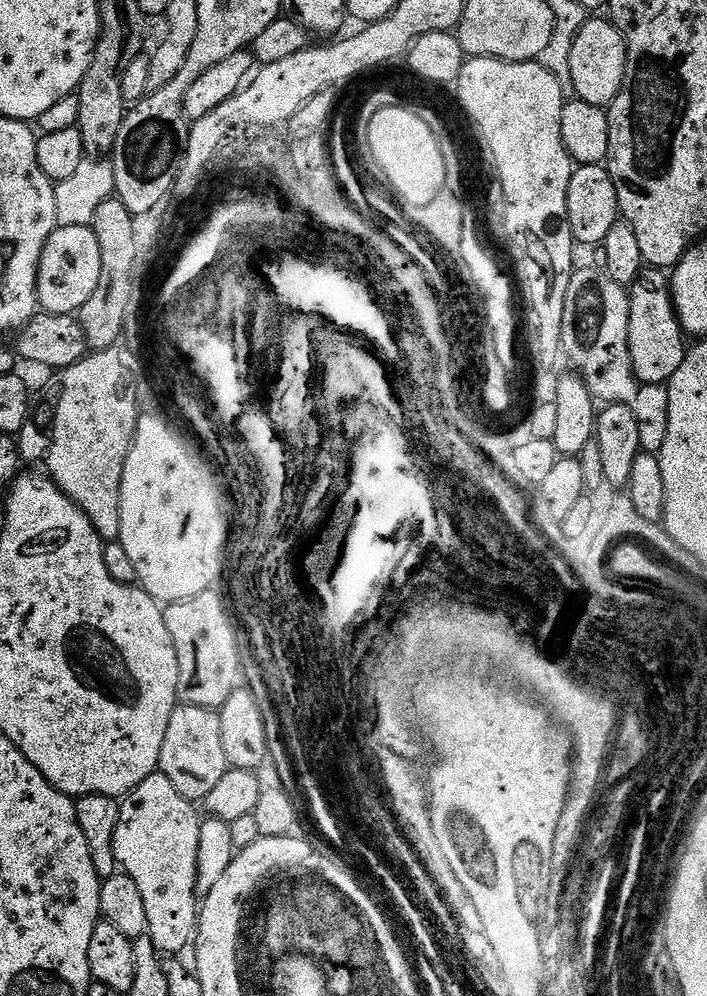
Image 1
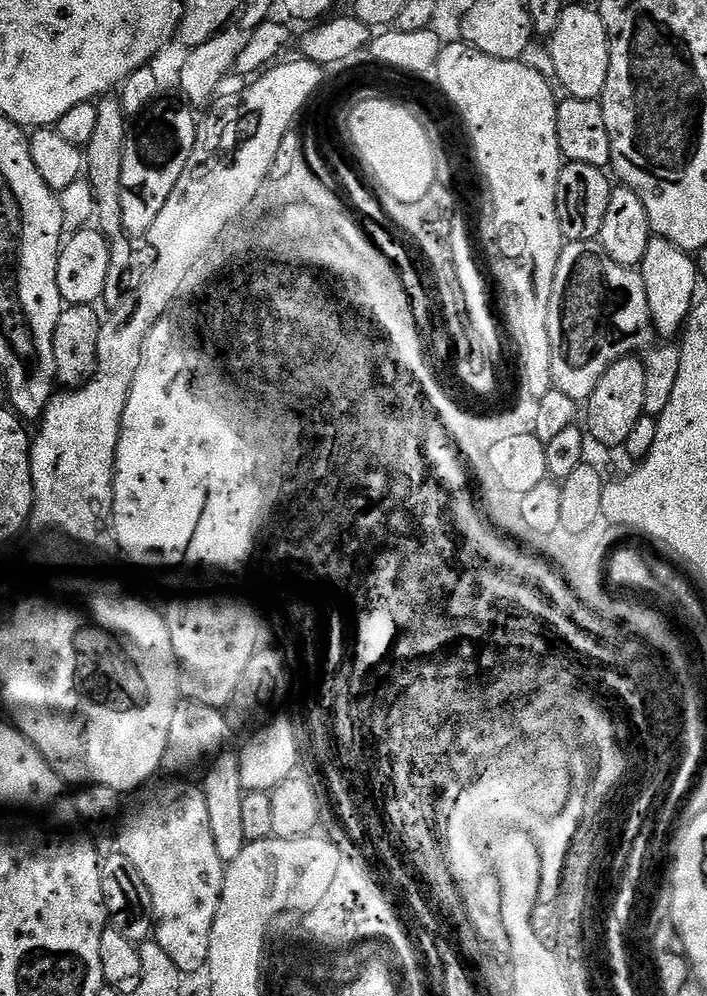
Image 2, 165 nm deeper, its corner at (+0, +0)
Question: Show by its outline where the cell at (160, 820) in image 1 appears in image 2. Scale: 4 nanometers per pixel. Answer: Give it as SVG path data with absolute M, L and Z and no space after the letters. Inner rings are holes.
M180 778L157 779L149 782L131 797L132 805L123 813L118 832L119 855L130 858L130 863L142 874L146 890L150 890L152 915L154 917L154 939L166 950L166 955L178 966L183 974L202 970L210 954L210 934L214 930L214 918L222 898L224 869L226 865L218 858L214 847L214 834L210 831L210 810L206 798L199 787Z

